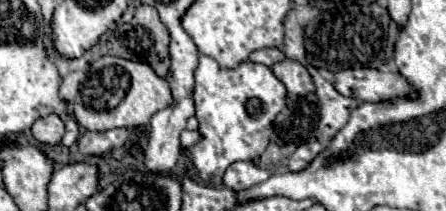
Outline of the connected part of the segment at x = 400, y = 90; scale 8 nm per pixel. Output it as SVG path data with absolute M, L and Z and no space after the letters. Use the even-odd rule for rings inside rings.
M371 68L341 70L333 84L343 96L365 102L385 102L395 98L415 98L415 88L399 72L381 72Z

